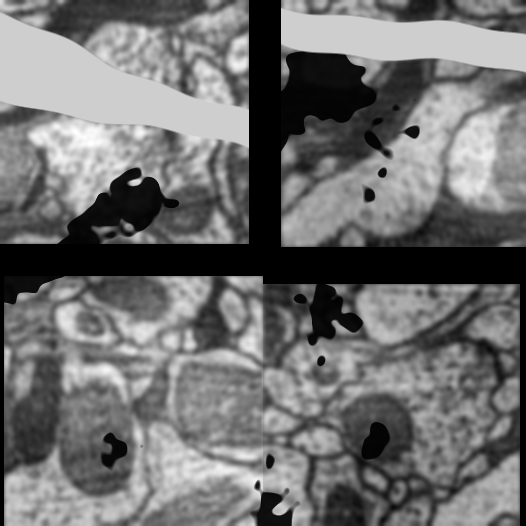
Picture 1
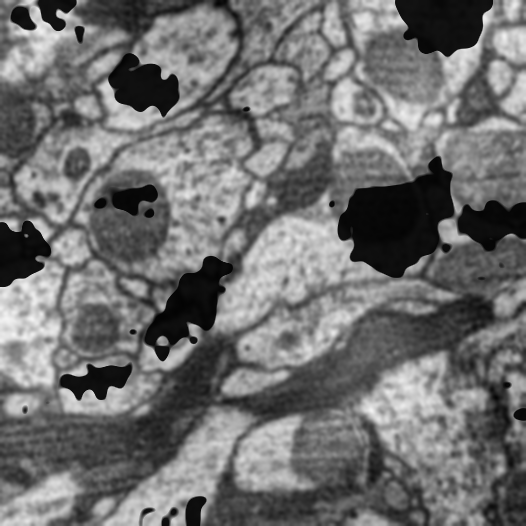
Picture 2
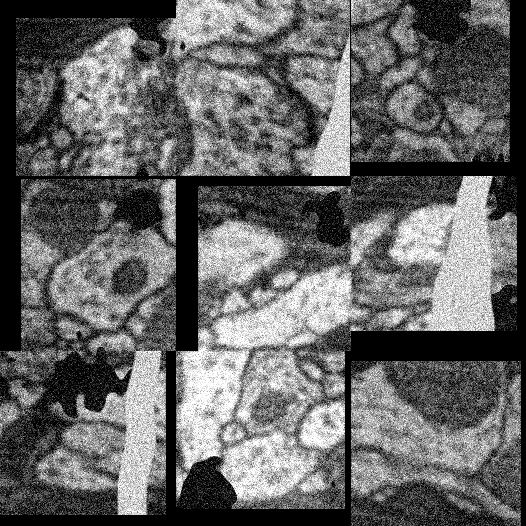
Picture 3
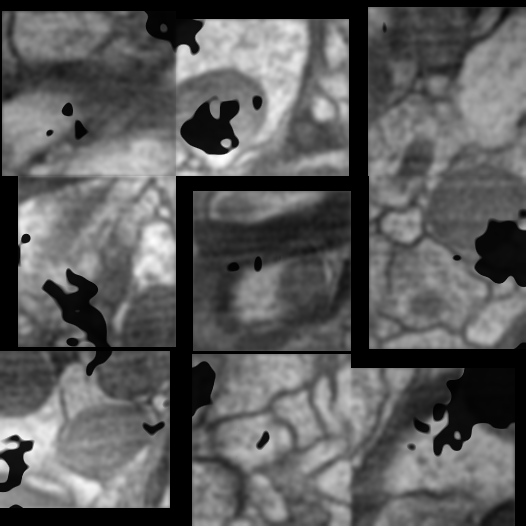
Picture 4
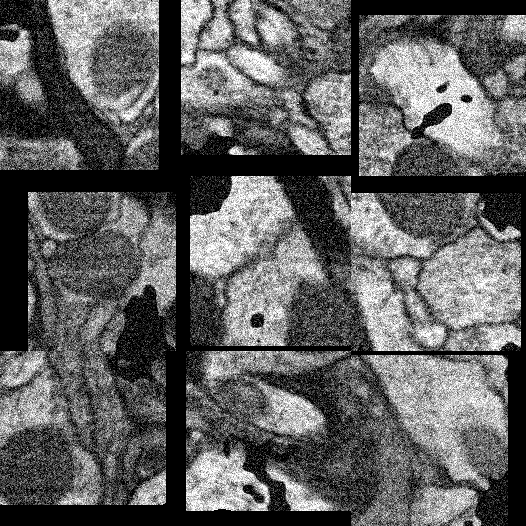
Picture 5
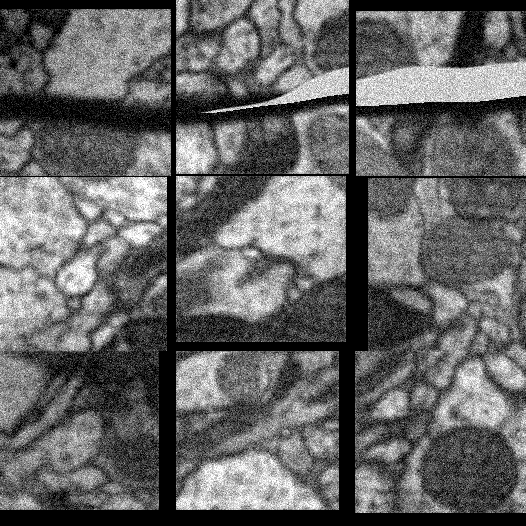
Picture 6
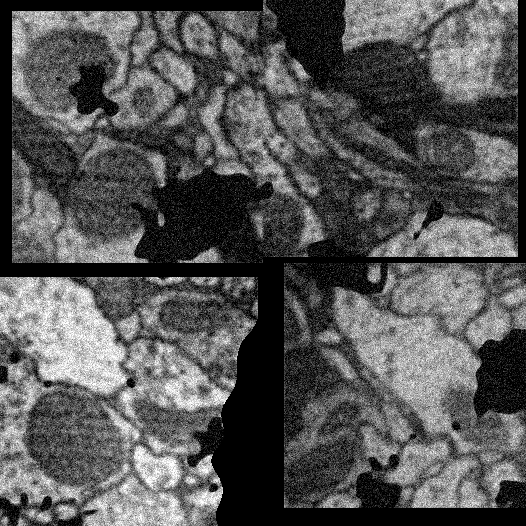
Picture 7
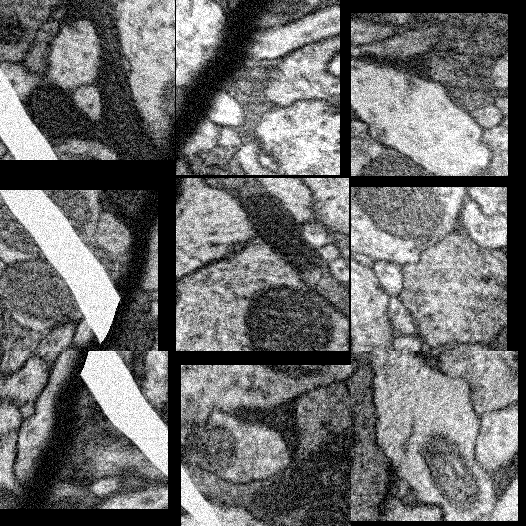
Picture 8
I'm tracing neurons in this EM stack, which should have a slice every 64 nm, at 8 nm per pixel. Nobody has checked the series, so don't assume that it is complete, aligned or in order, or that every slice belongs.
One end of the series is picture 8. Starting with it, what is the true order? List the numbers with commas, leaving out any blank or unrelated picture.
8, 5, 7, 6, 4, 3, 2, 1

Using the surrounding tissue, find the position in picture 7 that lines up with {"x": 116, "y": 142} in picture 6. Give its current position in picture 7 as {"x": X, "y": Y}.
{"x": 49, "y": 443}

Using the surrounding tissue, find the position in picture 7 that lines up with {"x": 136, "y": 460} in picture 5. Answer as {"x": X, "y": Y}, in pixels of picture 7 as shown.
{"x": 371, "y": 220}

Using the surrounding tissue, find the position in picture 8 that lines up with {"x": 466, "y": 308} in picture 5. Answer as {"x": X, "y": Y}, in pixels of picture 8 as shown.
{"x": 444, "y": 321}

